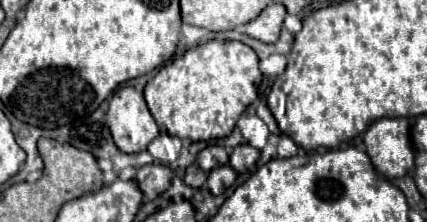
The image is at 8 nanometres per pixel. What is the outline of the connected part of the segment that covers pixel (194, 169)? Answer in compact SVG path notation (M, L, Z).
M191 164L185 172L185 182L193 188L201 188L207 182L207 174L197 164Z

